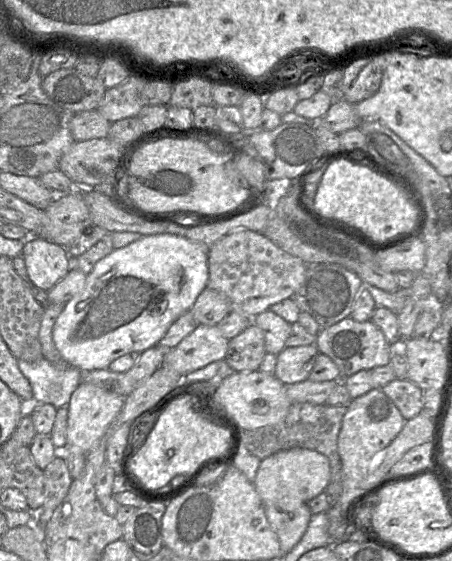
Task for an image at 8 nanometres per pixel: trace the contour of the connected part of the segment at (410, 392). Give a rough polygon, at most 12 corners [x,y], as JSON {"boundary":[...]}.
{"boundary":[[410,380],[382,388],[404,419],[418,416],[424,391]]}

